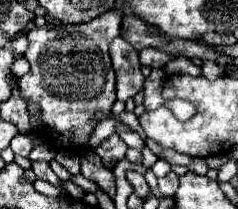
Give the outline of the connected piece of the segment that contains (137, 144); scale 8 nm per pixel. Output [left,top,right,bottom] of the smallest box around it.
[115,124,145,150]

